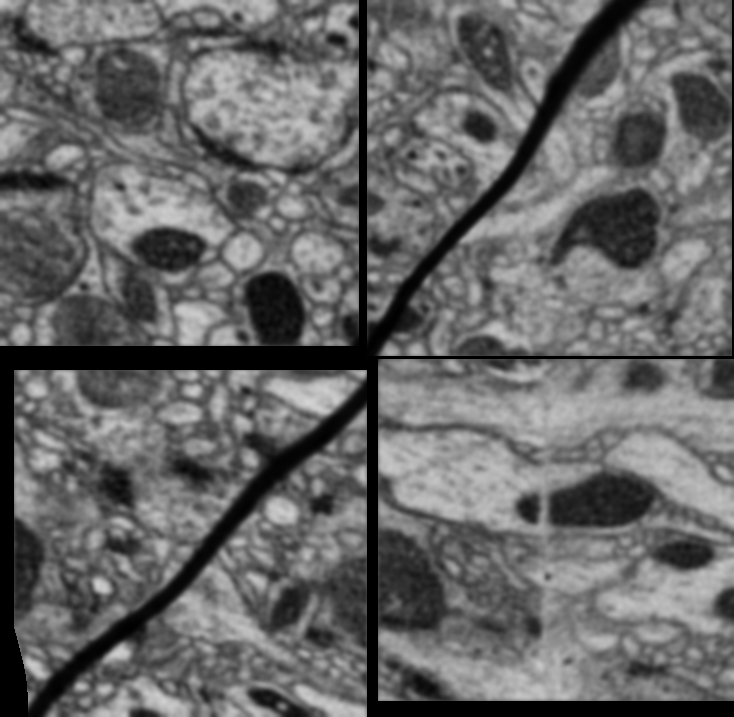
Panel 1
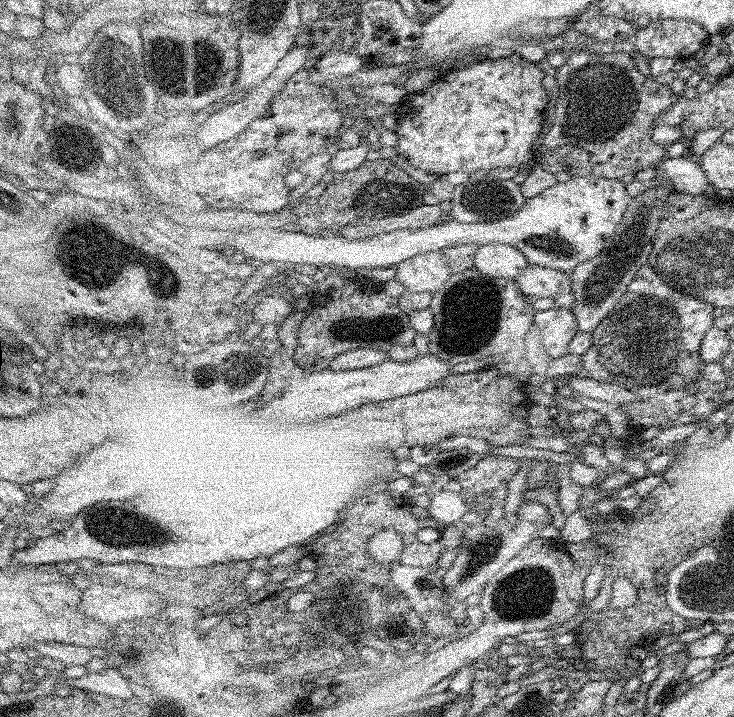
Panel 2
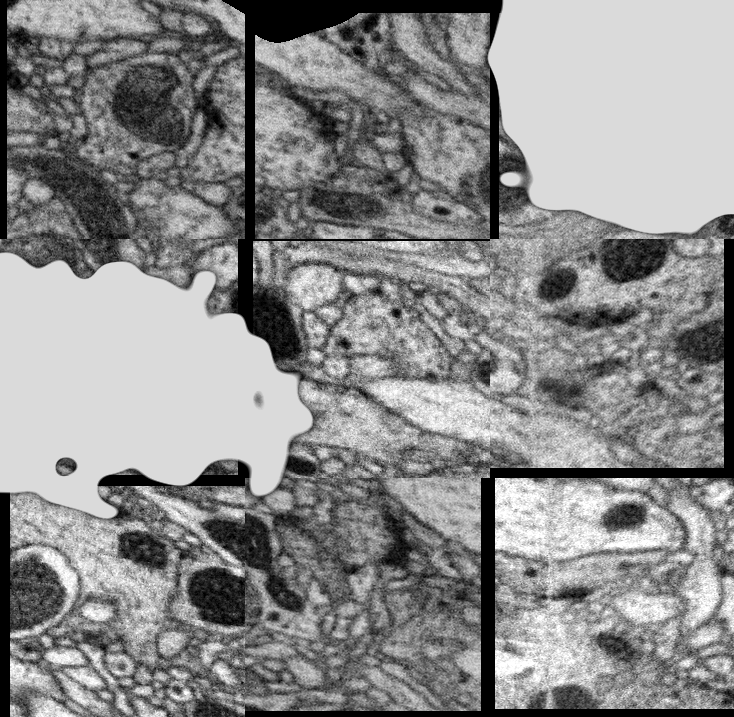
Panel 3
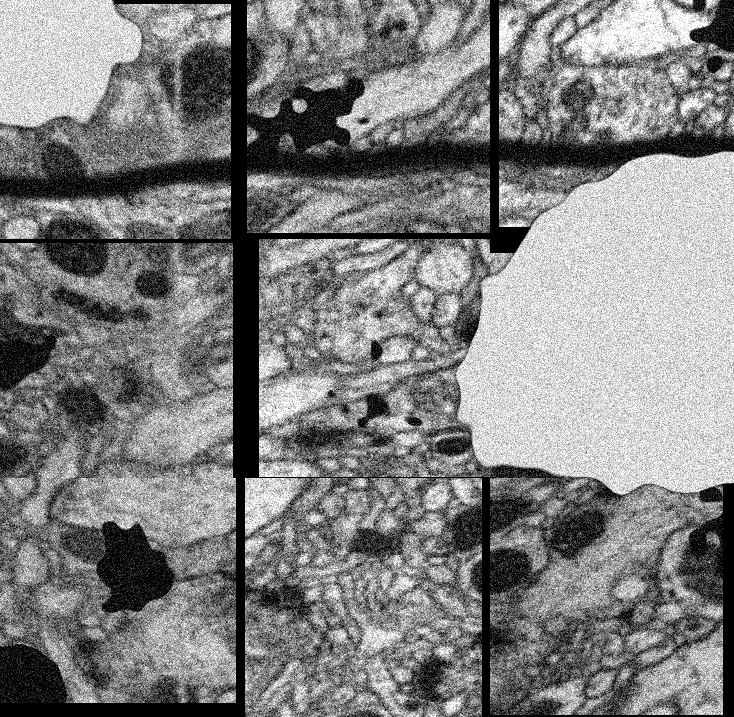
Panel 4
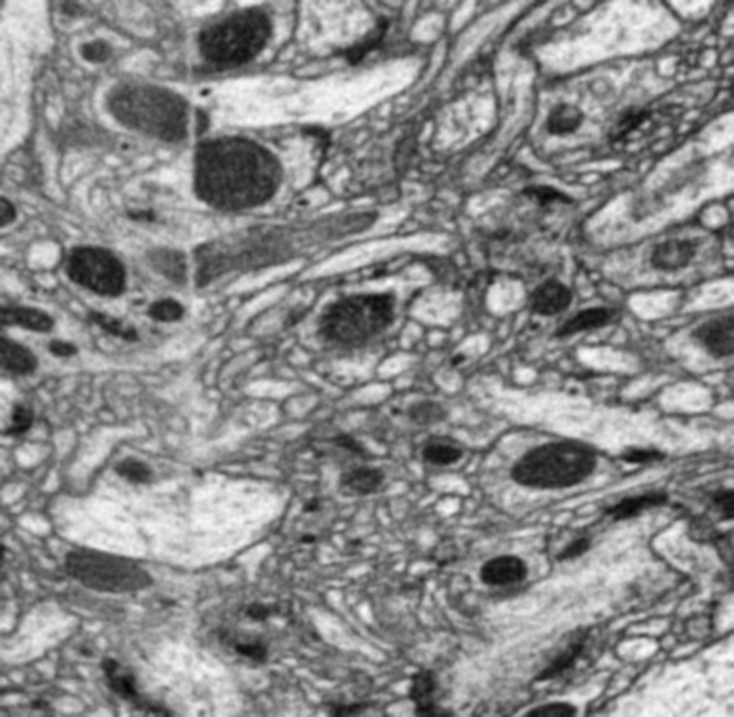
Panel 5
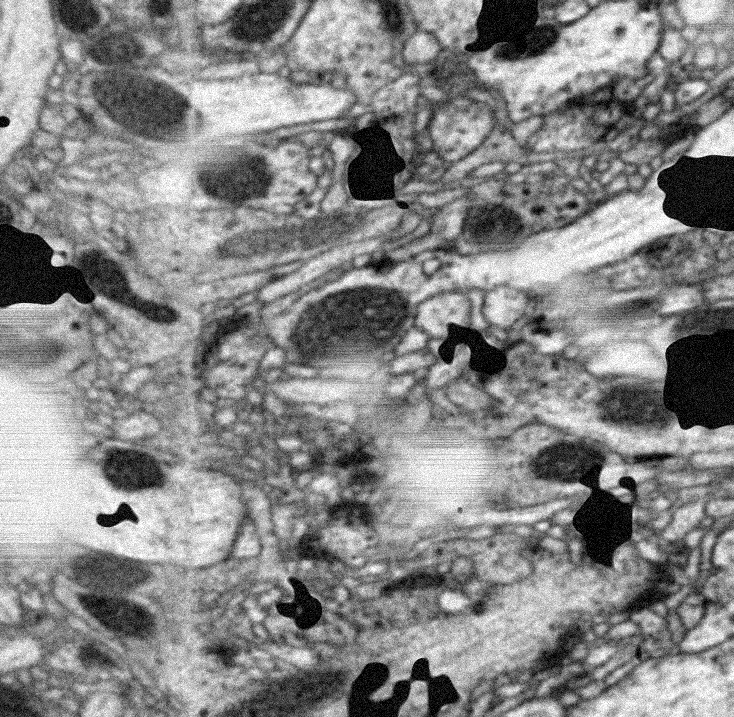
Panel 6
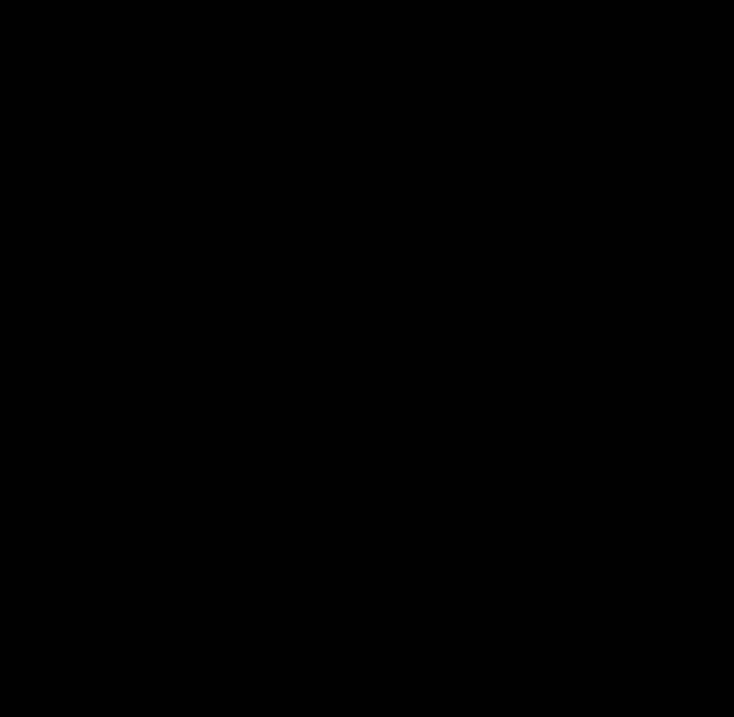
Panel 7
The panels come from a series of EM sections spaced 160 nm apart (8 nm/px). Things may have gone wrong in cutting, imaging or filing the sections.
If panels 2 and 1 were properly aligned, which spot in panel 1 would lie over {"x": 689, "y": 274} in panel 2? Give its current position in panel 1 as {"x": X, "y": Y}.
{"x": 45, "y": 270}

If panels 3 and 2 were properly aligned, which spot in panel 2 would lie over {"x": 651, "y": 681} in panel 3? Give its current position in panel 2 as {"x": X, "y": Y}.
{"x": 88, "y": 690}

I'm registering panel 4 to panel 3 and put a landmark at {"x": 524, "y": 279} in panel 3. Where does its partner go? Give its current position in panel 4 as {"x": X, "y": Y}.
{"x": 185, "y": 269}

